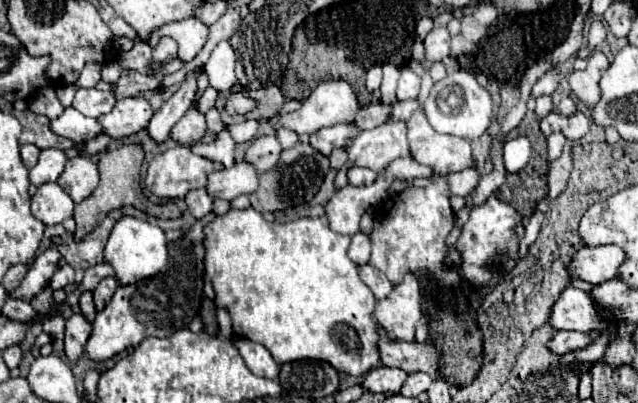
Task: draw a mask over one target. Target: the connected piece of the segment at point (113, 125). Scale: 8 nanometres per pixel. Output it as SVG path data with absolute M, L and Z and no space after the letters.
M137 96L119 100L109 114L99 117L98 120L103 126L102 133L109 134L111 138L127 138L147 128L151 116L153 116L151 104L145 98Z

